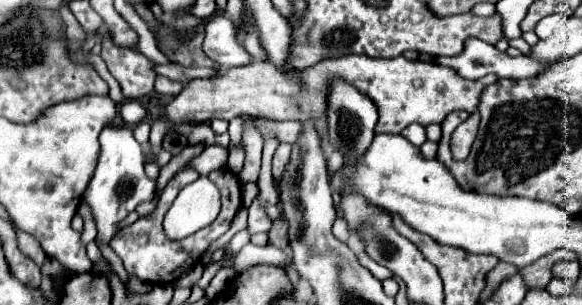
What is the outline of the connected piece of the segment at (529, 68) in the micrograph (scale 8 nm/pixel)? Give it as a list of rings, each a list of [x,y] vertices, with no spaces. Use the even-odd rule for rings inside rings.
[[[471,37],[465,41],[465,49],[457,57],[437,57],[439,65],[451,67],[463,79],[481,79],[489,73],[495,73],[499,79],[531,79],[543,73],[551,63],[533,59],[529,55],[509,57],[489,43],[481,43]]]

